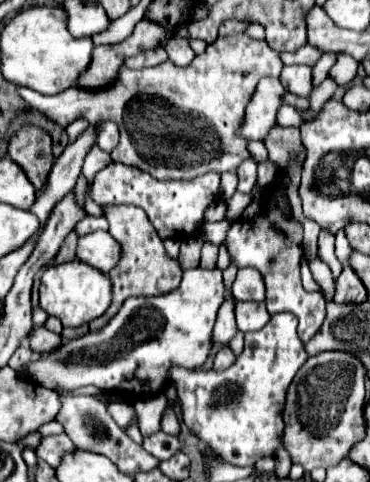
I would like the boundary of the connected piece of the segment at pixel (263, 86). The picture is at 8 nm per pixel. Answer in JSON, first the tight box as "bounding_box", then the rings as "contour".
{"bounding_box":[240,77,284,139],"contour":[[[262,77],[246,109],[246,121],[240,129],[240,135],[246,139],[264,139],[274,127],[276,113],[280,103],[280,95],[284,95],[284,87],[278,77]]]}

